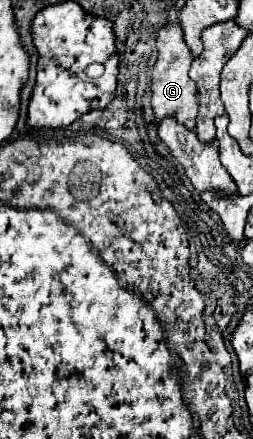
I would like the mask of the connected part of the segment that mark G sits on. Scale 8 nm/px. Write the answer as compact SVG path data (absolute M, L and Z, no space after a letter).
M172 23L172 25L164 25L158 31L158 61L152 69L152 107L154 107L154 115L156 121L174 115L182 125L186 125L188 129L196 127L196 113L198 113L198 89L194 85L194 81L188 77L190 71L190 63L194 61L190 47L184 41L184 33L180 29L180 23Z

